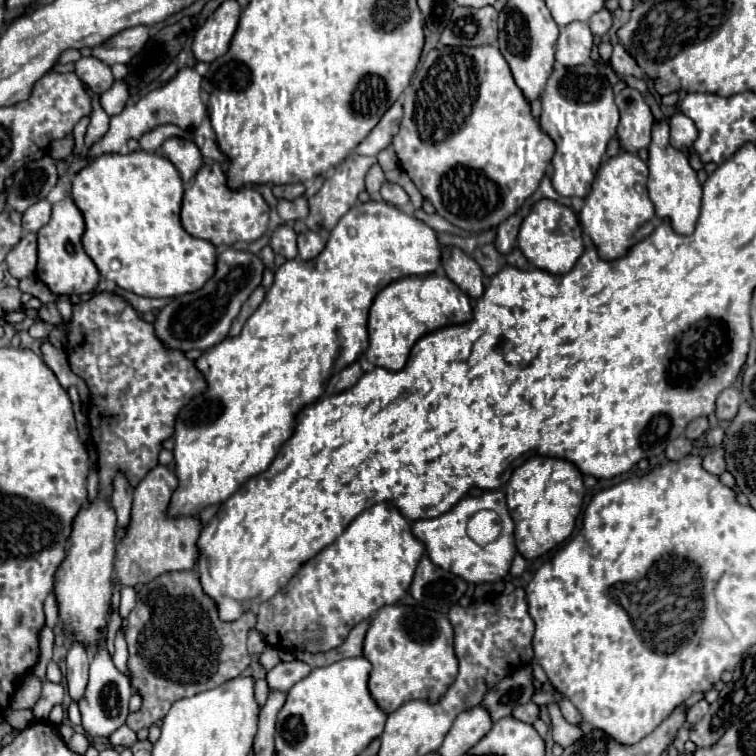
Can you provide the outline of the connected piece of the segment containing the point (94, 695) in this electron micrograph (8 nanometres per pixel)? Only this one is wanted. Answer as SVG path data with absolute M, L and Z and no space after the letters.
M105 638L95 648L91 666L89 666L89 682L85 688L85 696L79 700L81 712L81 726L89 738L97 736L111 736L119 726L125 724L129 714L129 698L131 698L131 684L129 678L119 672L111 660L111 654L105 646Z

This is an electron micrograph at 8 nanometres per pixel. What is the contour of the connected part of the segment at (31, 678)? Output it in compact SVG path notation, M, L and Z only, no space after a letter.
M29 674L25 678L25 682L21 684L19 692L13 696L13 702L11 702L11 708L13 710L23 710L23 708L33 708L33 704L39 700L39 694L41 694L41 686L43 682L35 676L35 674Z

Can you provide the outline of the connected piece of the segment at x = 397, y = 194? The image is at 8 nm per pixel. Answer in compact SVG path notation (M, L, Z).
M385 182L383 186L381 186L381 198L385 200L385 202L389 202L389 204L393 204L393 206L405 206L407 202L409 202L409 196L407 196L407 192L399 186L399 184L391 184L391 182Z

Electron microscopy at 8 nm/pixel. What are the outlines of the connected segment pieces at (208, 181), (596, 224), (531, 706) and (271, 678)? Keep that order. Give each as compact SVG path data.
M213 162L213 164L205 164L197 172L193 184L185 190L181 222L183 222L183 228L191 236L209 240L215 246L221 246L221 244L229 244L229 246L231 244L249 244L249 242L261 238L267 232L269 204L253 188L231 190L227 186L227 176L225 176L221 164Z
M621 152L607 158L599 166L593 188L585 198L583 210L579 212L579 220L583 232L589 234L597 244L601 258L613 260L617 256L623 256L629 250L629 244L633 244L633 232L653 218L655 210L647 194L647 174L647 164L635 152Z
M529 702L529 704L523 704L521 708L515 708L513 710L513 716L517 716L519 720L525 720L525 722L535 722L539 718L539 706L535 702Z
M291 660L291 662L279 662L273 670L267 672L267 682L271 690L281 690L289 692L293 684L303 680L311 672L311 666L301 662L301 660Z

